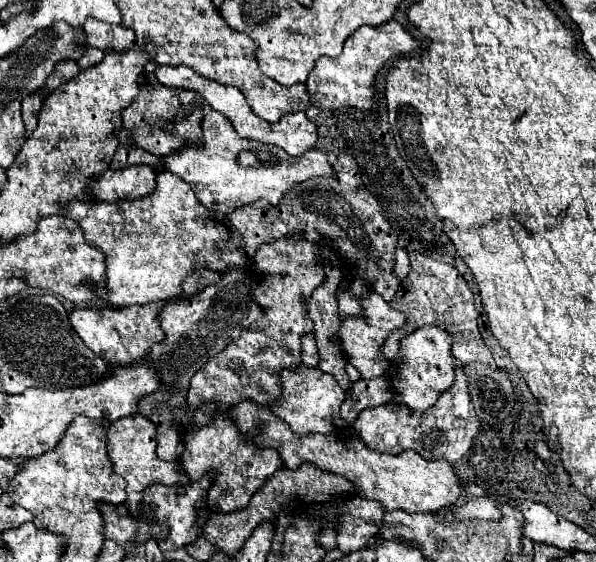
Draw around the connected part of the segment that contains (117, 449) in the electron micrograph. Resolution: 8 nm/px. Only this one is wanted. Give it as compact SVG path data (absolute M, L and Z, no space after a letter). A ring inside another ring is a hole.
M131 415L127 419L113 421L109 427L109 435L107 435L107 449L109 449L109 457L115 465L115 473L127 481L127 489L125 489L127 491L127 511L137 521L135 541L145 543L149 539L167 537L167 527L157 525L157 523L149 525L147 521L141 521L139 509L143 507L143 491L149 485L155 485L155 483L161 483L161 485L189 483L189 477L183 471L181 463L179 461L163 461L157 457L157 453L155 453L155 425L141 415Z

